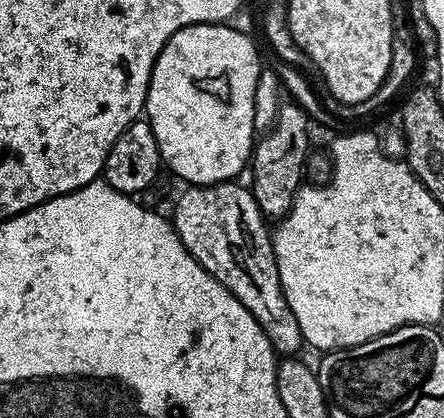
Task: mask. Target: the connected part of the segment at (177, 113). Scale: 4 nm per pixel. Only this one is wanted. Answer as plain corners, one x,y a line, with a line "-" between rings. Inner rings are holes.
219,22
217,24
193,24
187,28
182,28
172,38
168,38
166,45
160,50
160,54
154,63
154,69
150,75
150,85
146,95
146,106
144,109
145,119
150,121
152,134
156,134
158,149
162,155
163,165
171,168
180,179
186,180
187,185
201,186
203,184
221,184
223,182
233,181
235,178
243,175
244,169
249,165
252,155
252,149
256,143
256,131
254,132
254,91
258,88
258,75
262,68
258,65
258,48
242,32
230,28
229,23

